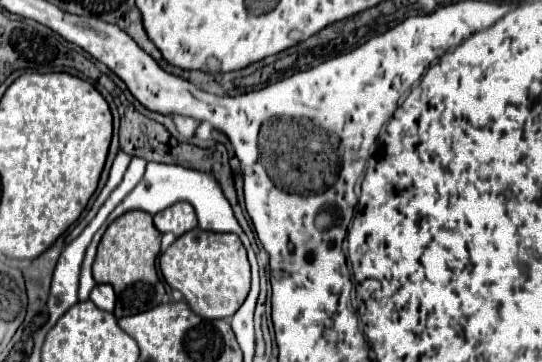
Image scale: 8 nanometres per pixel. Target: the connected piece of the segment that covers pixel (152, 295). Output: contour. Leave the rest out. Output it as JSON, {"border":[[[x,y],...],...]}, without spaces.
{"border":[[[128,211],[122,217],[118,217],[114,223],[108,225],[106,233],[100,239],[98,253],[94,259],[94,279],[96,283],[108,283],[114,287],[116,303],[114,315],[126,317],[134,313],[142,313],[146,309],[152,309],[162,303],[164,299],[164,285],[158,279],[156,271],[156,257],[160,253],[160,239],[162,233],[154,227],[152,215],[144,211]]]}

